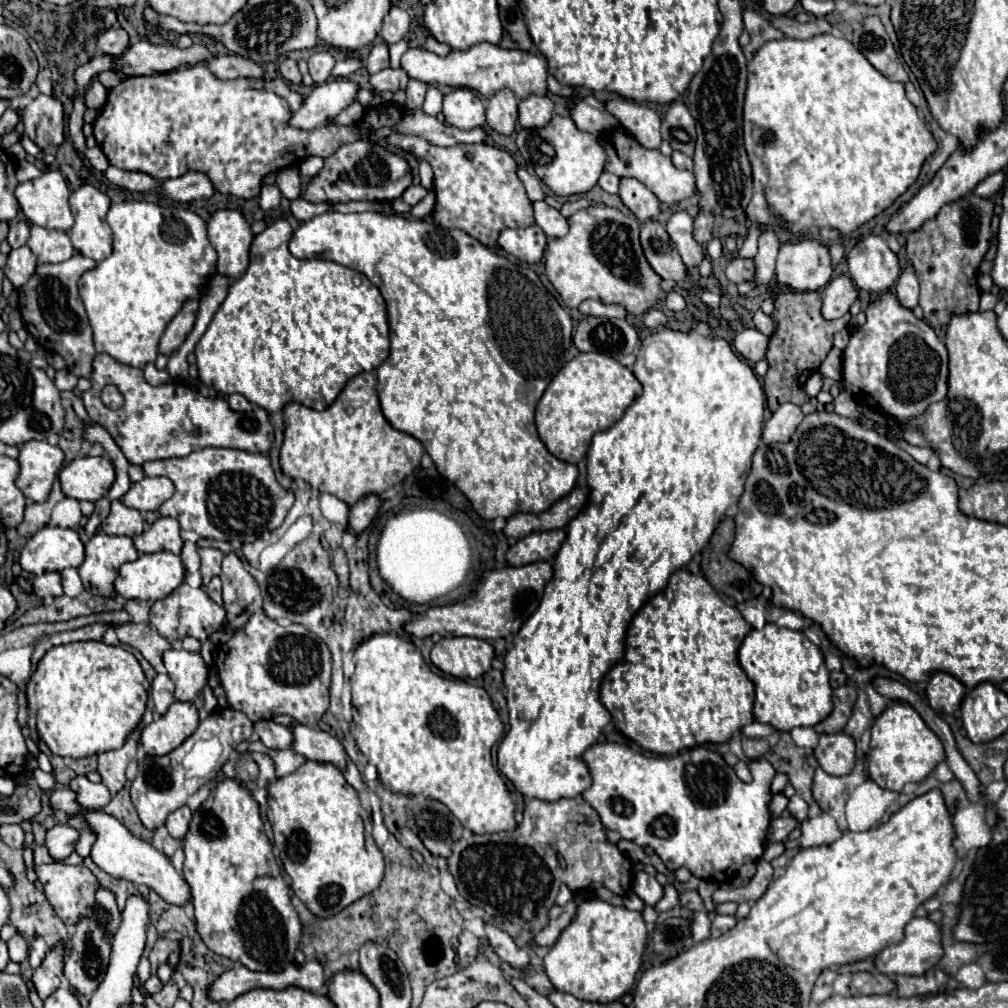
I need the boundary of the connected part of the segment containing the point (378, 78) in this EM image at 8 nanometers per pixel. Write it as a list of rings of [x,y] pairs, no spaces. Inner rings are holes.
[[[386,67],[374,75],[370,75],[370,87],[376,89],[376,91],[398,91],[398,89],[406,89],[406,83],[408,83],[408,73],[398,67],[398,69],[392,69],[392,67]]]

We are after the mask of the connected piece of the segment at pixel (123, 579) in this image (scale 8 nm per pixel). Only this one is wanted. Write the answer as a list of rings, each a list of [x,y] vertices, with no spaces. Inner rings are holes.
[[[168,551],[150,553],[150,555],[140,553],[136,561],[122,565],[122,569],[118,571],[118,577],[114,581],[114,589],[124,599],[138,599],[138,601],[154,603],[154,601],[170,595],[182,581],[184,581],[184,567],[182,567],[182,561],[178,555],[168,553]]]

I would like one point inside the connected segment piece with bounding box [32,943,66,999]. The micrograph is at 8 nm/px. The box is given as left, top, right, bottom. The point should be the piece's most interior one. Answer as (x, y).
(46, 978)

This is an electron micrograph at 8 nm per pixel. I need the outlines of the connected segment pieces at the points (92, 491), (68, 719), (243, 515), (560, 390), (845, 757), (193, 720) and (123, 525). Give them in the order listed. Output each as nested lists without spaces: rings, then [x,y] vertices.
[[[106,455],[76,457],[60,471],[60,483],[66,497],[96,503],[114,483],[114,465]]]
[[[78,641],[52,647],[28,681],[28,707],[36,715],[40,739],[54,755],[90,757],[120,749],[146,711],[146,677],[136,657],[102,641]]]
[[[204,447],[204,449],[198,449],[180,459],[144,463],[144,473],[146,475],[164,475],[174,483],[174,487],[176,487],[174,495],[166,503],[162,503],[162,507],[158,511],[162,517],[174,517],[182,529],[194,531],[200,537],[212,537],[212,539],[224,539],[224,541],[238,539],[242,543],[256,541],[264,531],[272,531],[272,529],[280,527],[288,509],[294,503],[292,491],[286,491],[284,487],[278,485],[274,471],[270,467],[270,459],[268,459],[268,455],[262,455],[262,453]]]
[[[580,353],[546,387],[536,407],[538,435],[554,457],[576,465],[586,457],[594,433],[610,429],[640,395],[642,385],[628,367],[602,353]]]
[[[846,733],[818,735],[814,755],[828,775],[848,775],[854,769],[854,739]]]
[[[174,701],[164,715],[146,725],[140,733],[140,745],[148,755],[168,755],[196,731],[198,711],[194,703]]]
[[[112,501],[108,519],[100,525],[106,535],[126,535],[134,537],[144,531],[144,519],[138,509],[126,507],[122,501]]]

